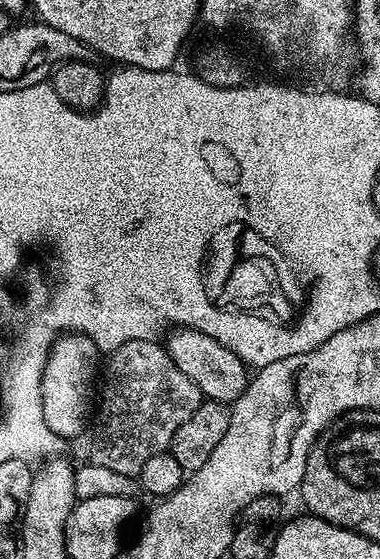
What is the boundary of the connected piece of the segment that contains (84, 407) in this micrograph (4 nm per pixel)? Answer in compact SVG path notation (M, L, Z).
M79 331L73 333L61 334L50 350L50 354L46 359L45 371L43 371L43 411L46 425L57 437L61 437L64 441L69 441L74 437L80 436L88 421L88 417L92 415L94 402L92 403L92 387L96 379L96 371L100 369L100 361L98 365L100 352L98 345L93 339Z

